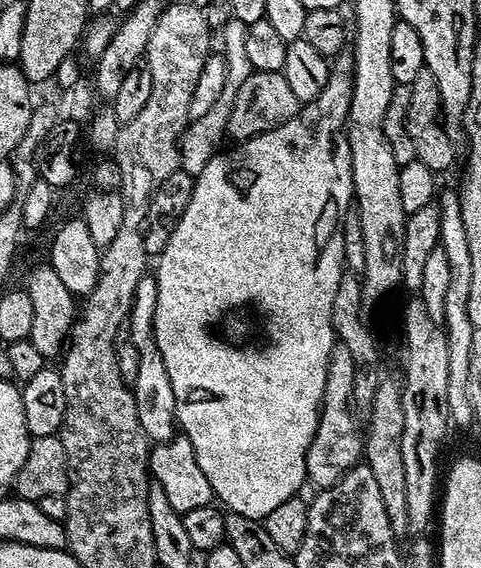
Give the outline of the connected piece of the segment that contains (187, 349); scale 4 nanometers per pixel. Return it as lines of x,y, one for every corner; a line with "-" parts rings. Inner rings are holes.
342,53
330,62
329,76
327,77
327,85
323,85
323,93
319,93
319,97
315,97
311,102
298,106
295,117
291,117
287,121
283,121
283,125
279,125
275,129
267,129
267,133
259,133
255,137
244,140
234,151
222,150
220,153
213,155
211,161
207,161
207,165
203,169
203,173
195,176
196,183
191,193
190,204
187,205
186,211
181,219
174,227
170,240
167,241
163,253
156,260
157,268
155,274
157,276
157,288
159,289
159,305
155,305
155,313
153,314
153,336
157,342
159,353
163,353
163,365
167,365
167,377
171,377
171,393
175,393
175,401
177,402
177,425
180,434
187,436
191,441
191,445
195,449
195,461
199,461
199,469
203,469
203,474
207,476
207,481
211,481
211,489
214,496
230,512
242,514
245,517
263,521
267,517
267,513
271,513
271,509
275,509
278,505
283,505
283,501
294,498
298,494
297,491
301,486
306,486
305,462
307,461
307,449
311,445
311,437
315,437
317,432
317,416
321,410
321,398
323,397
323,389
327,381
327,361
331,357
331,349
335,346
335,336
333,333
333,322
331,321
331,305
335,305
335,293
339,290
339,281
345,267
344,245
343,245
343,225
345,224
345,215
351,210
353,198
353,178
351,177
351,153
347,145
347,137
345,136
345,122
347,121
347,109
351,105
351,97
353,96
353,57
352,54
-
252,319
258,319
257,335
252,335
249,330
252,329

